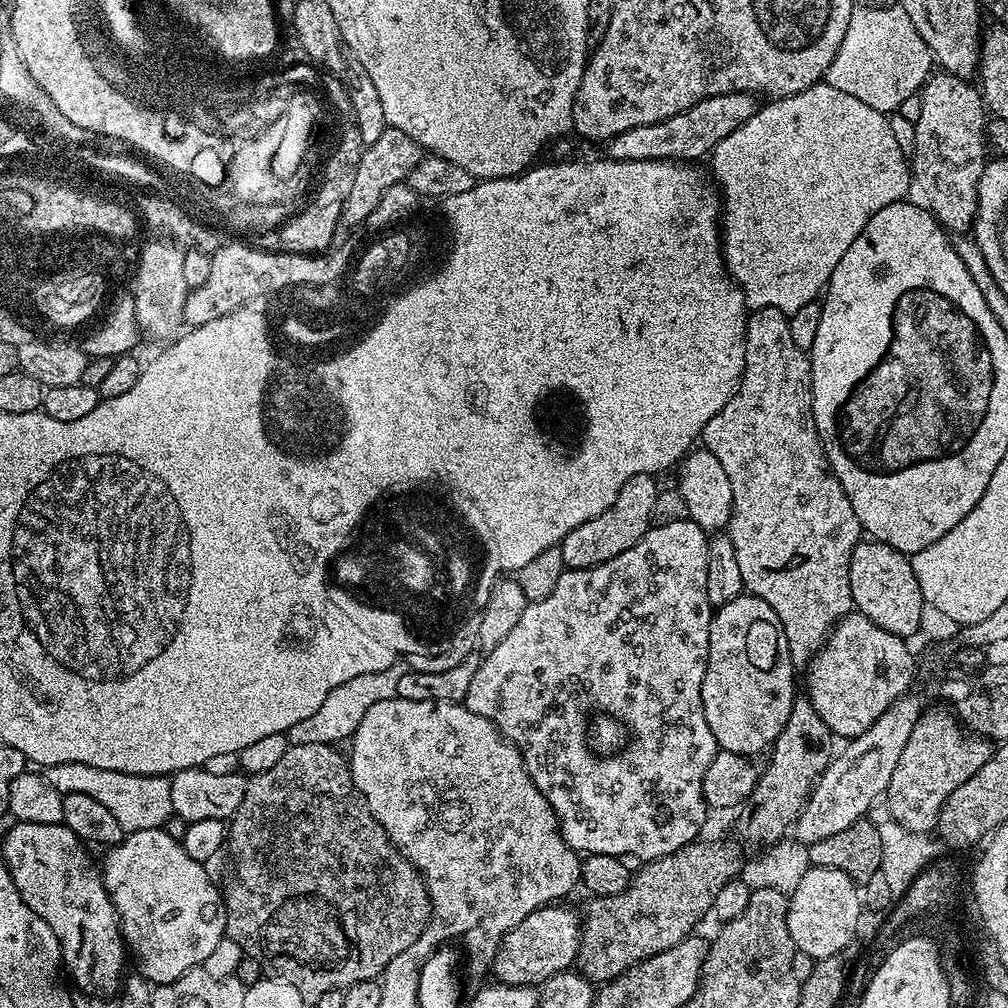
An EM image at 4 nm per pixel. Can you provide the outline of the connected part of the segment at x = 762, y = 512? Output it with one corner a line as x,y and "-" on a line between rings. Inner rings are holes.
757,308
749,315
746,326
746,358
740,385
730,398
730,402
726,402
726,406
722,406
722,410
718,410
718,414
714,414
714,418
710,418
710,422
706,422
702,433
702,444
710,454
714,454
718,458
718,462
722,462
722,470
726,470
726,478
730,478
732,513
728,519
726,535
733,543
744,587
751,595
762,598
762,602
766,602
766,606
770,606
770,610
774,610
774,614
778,614
780,625
792,651
792,662
797,666
804,666
823,648
837,622
853,611
854,605
850,594
850,554
862,539
862,529
858,522
858,514
854,514
854,506
850,506
850,498
846,494
846,490
842,490
824,453
812,409
812,362
805,349
794,346
788,317
789,313
777,308

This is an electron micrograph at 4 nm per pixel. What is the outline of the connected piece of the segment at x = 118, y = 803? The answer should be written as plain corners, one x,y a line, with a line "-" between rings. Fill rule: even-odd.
62,762
58,766
44,768
42,775
46,783
61,794
90,794
90,798
102,802
102,806
114,814
118,826
122,826
125,833
163,828
174,814
170,796
172,782
168,776
126,774
118,770
86,766
82,762

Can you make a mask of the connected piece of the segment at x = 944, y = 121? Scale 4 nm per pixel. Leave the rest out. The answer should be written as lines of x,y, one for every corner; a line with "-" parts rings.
936,72
922,86
919,100
918,116
915,115
914,118
915,144
910,153
910,174
913,183
915,187
917,184
926,200
925,205
942,228
954,234
967,233
975,223
978,182
981,180
984,166
988,161
986,119
984,120
986,105
983,95
965,77

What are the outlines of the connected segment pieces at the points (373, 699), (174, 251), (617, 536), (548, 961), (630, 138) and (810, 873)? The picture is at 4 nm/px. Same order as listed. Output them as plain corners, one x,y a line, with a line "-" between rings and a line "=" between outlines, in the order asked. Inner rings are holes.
401,658
386,670
358,675
347,682
342,682
342,685
336,686
326,696
326,700
320,704
317,711
312,712
309,718
304,718
288,729
286,735
289,743
291,745
332,745
336,740
352,736
370,706
397,697
399,679
402,678
402,674
411,671
411,668
411,663
=
152,240
140,252
140,265
136,268
136,285
130,295
136,307
136,325
141,333
152,340
171,342
181,335
184,306
189,294
186,277
182,270
185,249
172,244
=
634,474
622,490
618,490
618,498
598,514
598,518
590,518
590,522
582,522
582,526
574,526
566,538
562,538
559,548
562,550
565,569
593,568
602,562
610,562
610,558
618,558
625,550
630,550
634,542
638,542
648,533
654,524
654,502
658,491
657,477
653,474
=
564,906
536,908
504,936
491,971
499,983
540,986
551,976
569,971
576,964
576,956
580,953
582,920
577,913
575,916
570,909
560,907
=
731,92
708,96
702,102
690,106
690,110
682,110
682,114
674,114
674,118
666,118
662,122
654,122
650,126
634,126
634,130
626,130
612,140
607,141
607,159
629,160
675,160
677,162
700,162
707,157
713,148
726,138
726,134
734,134
738,126
742,126
750,118
756,116
757,97
751,92
=
809,866
797,888
788,896
790,938
794,938
797,953
804,955
805,952
812,962
841,955
845,951
843,948
856,936
856,927
860,924
860,912
862,913
862,892
856,881
842,874
842,870

